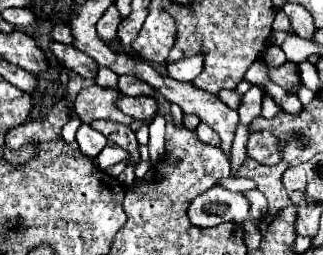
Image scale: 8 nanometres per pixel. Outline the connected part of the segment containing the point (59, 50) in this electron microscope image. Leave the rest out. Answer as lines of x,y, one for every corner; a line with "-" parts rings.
52,43
50,45
50,51
60,59
64,61
64,65
78,73
78,75
84,75
86,79
94,79
98,75
98,63
92,61
88,55
84,55
82,51
78,51
76,47
72,45
62,45
62,43

